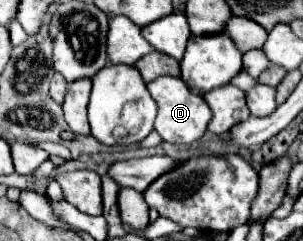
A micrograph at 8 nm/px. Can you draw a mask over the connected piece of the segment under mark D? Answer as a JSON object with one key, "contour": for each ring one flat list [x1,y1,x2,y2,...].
{"contour":[[169,76,155,78,153,82,147,84,147,88,159,108,157,118,155,118,155,130,165,142,191,144,191,142,201,140,201,136,205,134,207,124,211,122,211,116,213,116,211,108,207,106,207,102,201,96,191,94,181,78,169,78]]}

